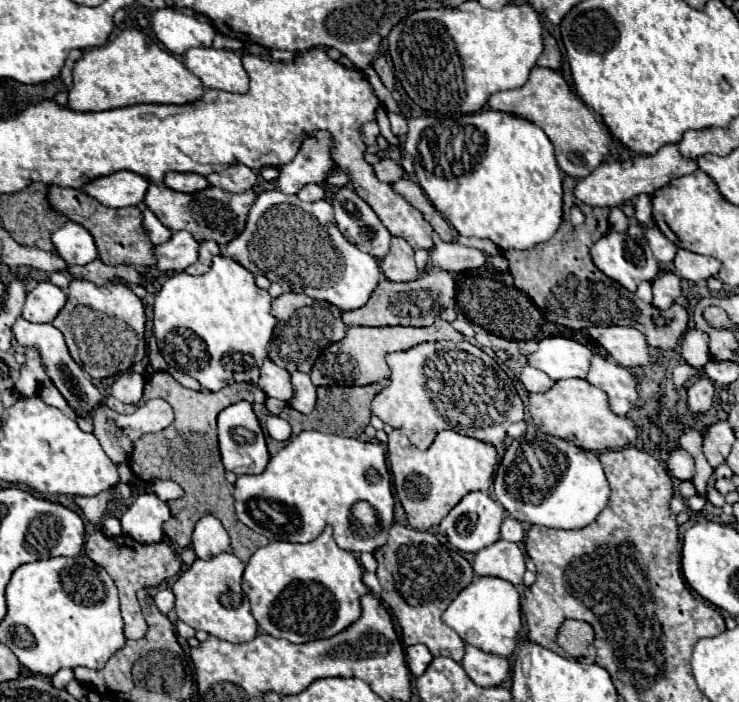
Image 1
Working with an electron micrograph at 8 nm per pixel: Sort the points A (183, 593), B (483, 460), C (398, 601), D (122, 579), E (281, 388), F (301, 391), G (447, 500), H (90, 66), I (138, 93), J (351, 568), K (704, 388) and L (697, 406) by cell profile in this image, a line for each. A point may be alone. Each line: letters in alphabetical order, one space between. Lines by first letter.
A
B G
C
D
E
F
H I
J
K L

